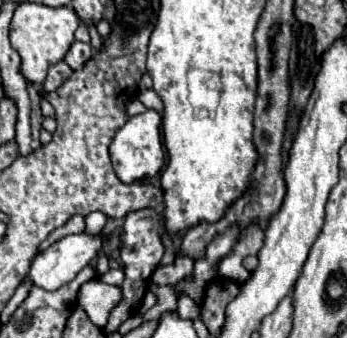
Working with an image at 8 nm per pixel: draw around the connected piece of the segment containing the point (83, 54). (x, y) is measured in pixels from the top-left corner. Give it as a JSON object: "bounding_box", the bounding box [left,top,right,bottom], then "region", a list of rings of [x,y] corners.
{"bounding_box":[65,42,93,70],"region":[[[73,42],[69,52],[65,54],[65,62],[73,68],[73,70],[81,70],[81,66],[93,58],[93,50],[89,44],[83,42]]]}

